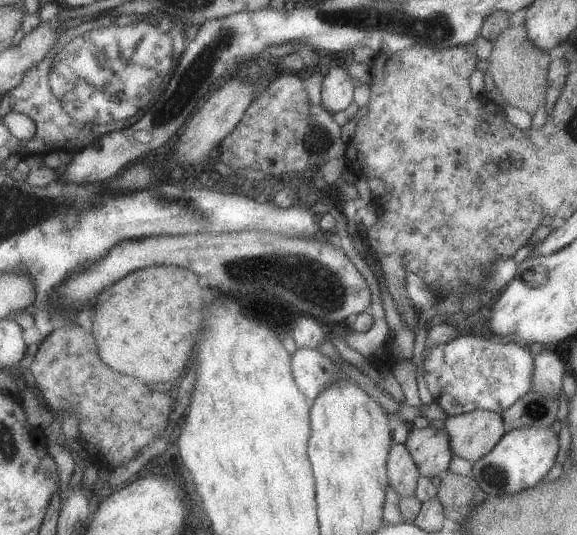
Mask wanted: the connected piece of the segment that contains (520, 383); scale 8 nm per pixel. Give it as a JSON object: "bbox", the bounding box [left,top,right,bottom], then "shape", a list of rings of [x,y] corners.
{"bbox":[421,333,532,417],"shape":[[[473,333],[461,334],[446,343],[428,344],[421,352],[421,359],[427,388],[433,401],[447,417],[468,413],[473,409],[489,409],[500,414],[530,390],[532,358],[529,356],[529,349],[519,343],[501,344],[497,338],[484,338]]]}

